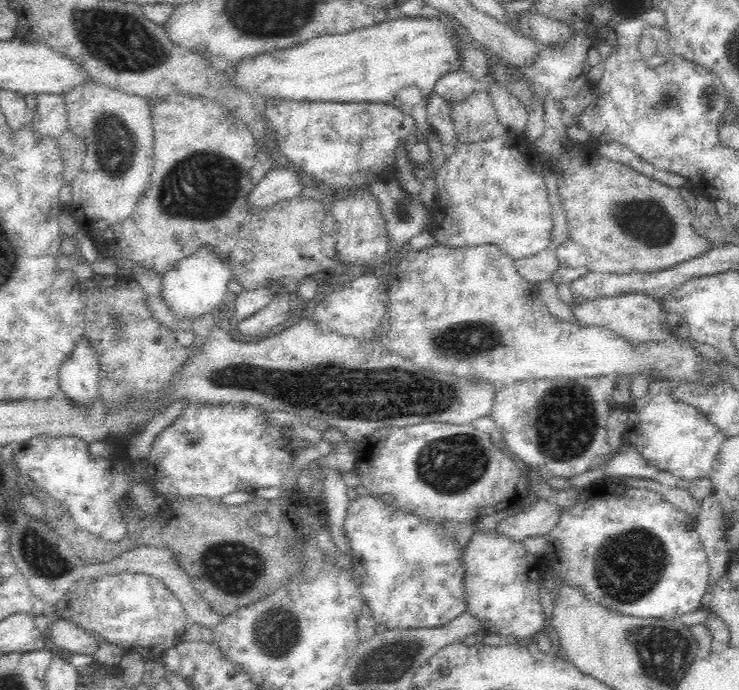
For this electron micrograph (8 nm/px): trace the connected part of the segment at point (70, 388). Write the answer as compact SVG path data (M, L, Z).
M84 334L76 337L74 348L60 366L60 391L89 403L98 393L99 370L99 356L92 341Z

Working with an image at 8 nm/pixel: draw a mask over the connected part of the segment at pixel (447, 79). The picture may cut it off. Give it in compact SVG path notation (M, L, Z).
M463 70L442 76L435 84L434 92L450 105L464 102L470 94L479 88L479 84Z

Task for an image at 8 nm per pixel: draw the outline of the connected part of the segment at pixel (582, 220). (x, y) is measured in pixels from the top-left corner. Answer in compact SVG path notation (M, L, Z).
M571 138L564 139L557 152L556 164L552 168L555 192L565 212L568 241L585 249L592 272L656 273L695 260L718 246L696 225L698 196L694 195L690 185L668 186L640 171L636 172L628 164L600 154L597 143L593 141L580 143Z

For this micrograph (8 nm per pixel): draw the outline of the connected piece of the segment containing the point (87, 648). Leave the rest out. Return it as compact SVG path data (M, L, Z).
M62 618L52 626L52 630L49 632L51 632L52 642L68 654L78 653L93 656L102 642L94 634L87 633L83 628Z

